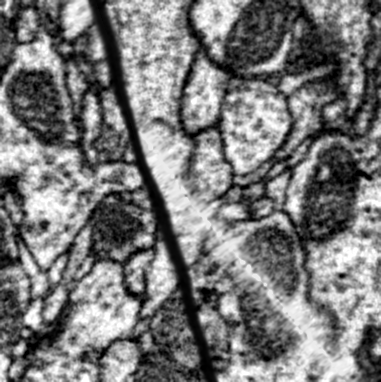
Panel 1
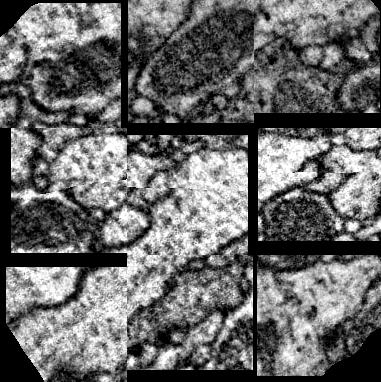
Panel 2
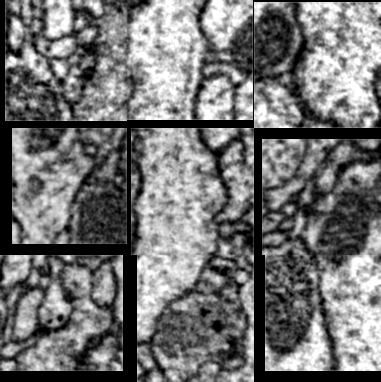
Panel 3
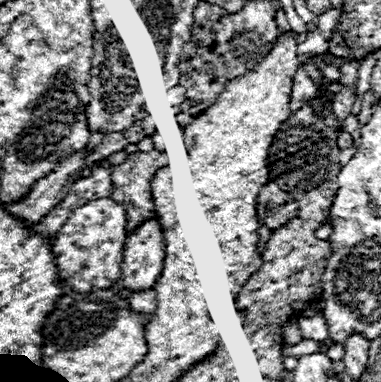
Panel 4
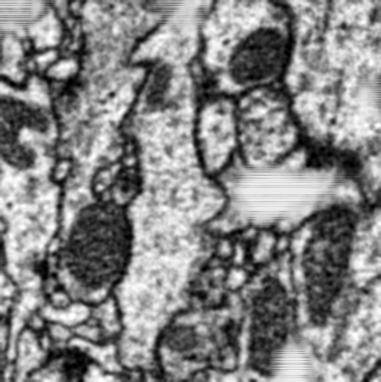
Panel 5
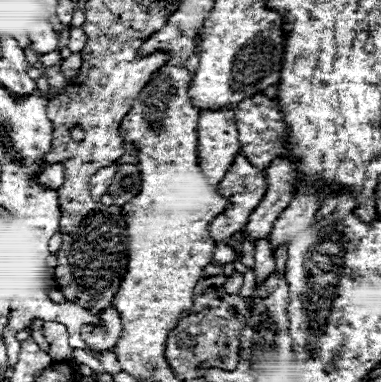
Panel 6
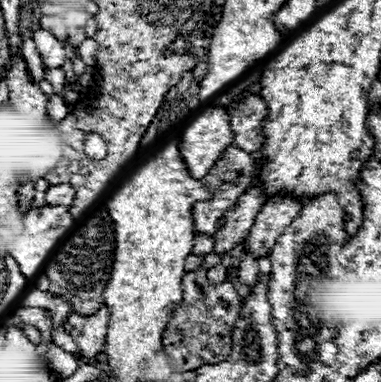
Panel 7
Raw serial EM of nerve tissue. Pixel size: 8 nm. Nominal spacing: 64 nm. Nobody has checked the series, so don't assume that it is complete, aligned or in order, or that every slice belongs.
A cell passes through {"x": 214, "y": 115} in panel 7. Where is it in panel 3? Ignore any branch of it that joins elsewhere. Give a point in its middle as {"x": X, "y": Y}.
{"x": 214, "y": 105}

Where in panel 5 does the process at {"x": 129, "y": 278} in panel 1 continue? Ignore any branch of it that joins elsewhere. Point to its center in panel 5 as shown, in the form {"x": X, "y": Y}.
{"x": 108, "y": 314}

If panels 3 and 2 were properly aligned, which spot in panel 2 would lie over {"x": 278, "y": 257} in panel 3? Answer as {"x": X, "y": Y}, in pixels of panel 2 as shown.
{"x": 191, "y": 78}

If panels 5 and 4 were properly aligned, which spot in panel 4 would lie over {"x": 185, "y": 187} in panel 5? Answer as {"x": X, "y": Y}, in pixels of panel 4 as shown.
{"x": 206, "y": 192}

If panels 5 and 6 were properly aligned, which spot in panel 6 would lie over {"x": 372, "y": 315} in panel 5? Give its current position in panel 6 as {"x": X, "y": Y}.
{"x": 372, "y": 315}

